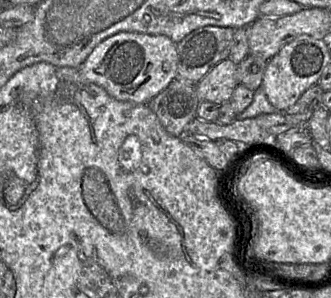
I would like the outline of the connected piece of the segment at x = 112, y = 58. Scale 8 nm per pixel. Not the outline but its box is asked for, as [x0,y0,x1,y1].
[78,32,177,104]

